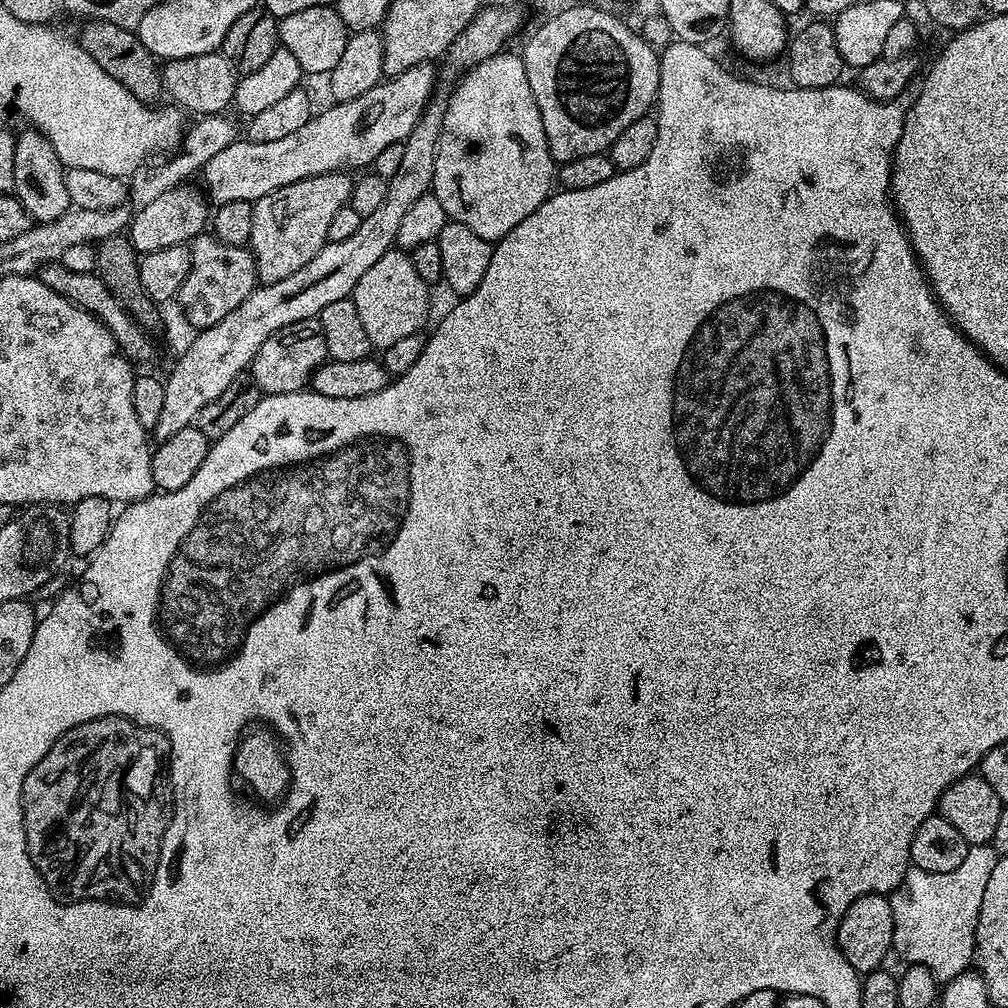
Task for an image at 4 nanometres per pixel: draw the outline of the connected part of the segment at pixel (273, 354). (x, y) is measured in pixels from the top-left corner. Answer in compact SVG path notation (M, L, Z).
M303 320L278 330L266 338L266 342L262 342L262 350L258 350L250 369L250 379L261 393L269 396L303 392L309 387L316 369L327 360L326 338L320 332L319 323L316 320Z

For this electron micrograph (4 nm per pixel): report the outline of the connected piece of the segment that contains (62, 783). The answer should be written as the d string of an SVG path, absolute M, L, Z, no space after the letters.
M100 716L77 728L71 728L64 735L53 740L52 748L35 766L28 771L22 786L21 801L24 806L24 833L28 843L28 853L36 867L36 875L53 896L64 902L74 900L102 900L121 904L137 903L147 893L158 866L160 847L168 829L170 819L170 757L172 747L162 734L153 728L143 728L133 720L121 716Z

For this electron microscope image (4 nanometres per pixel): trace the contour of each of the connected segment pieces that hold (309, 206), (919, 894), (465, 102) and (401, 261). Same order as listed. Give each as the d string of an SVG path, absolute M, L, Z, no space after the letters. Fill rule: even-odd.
M327 172L318 174L314 178L306 178L302 182L294 182L290 186L282 186L282 190L274 190L266 194L266 198L255 201L254 226L250 229L248 244L252 257L256 259L256 279L260 284L273 284L290 274L294 274L300 267L306 266L318 250L328 243L328 231L334 214L345 207L352 199L353 177L348 172Z
M973 844L960 865L955 870L946 870L946 874L930 874L926 870L909 867L900 887L888 896L890 910L894 914L892 947L895 955L904 959L905 965L926 966L926 970L930 970L930 974L934 974L938 982L953 980L955 976L960 976L973 967L978 914L982 910L986 882L990 882L990 873L993 872L997 859L991 844Z
M505 50L496 56L478 62L460 77L452 89L451 96L447 97L447 102L446 118L442 122L442 134L438 138L438 150L434 158L431 195L436 196L438 202L442 202L442 210L449 221L462 226L470 226L470 230L474 230L474 234L478 234L478 238L489 242L498 241L506 234L510 234L510 230L514 230L514 226L518 226L518 222L522 222L522 218L526 218L526 214L534 214L534 210L538 210L538 206L542 206L542 202L548 199L554 188L554 161L546 142L546 130L542 126L542 114L538 110L534 90L530 90L530 82L526 78L523 59L517 53L515 56L511 50Z
M393 250L382 254L354 286L350 299L362 318L362 326L370 338L373 349L382 350L393 342L399 342L408 335L421 331L428 316L428 292L430 286L418 278L411 255L404 250Z

